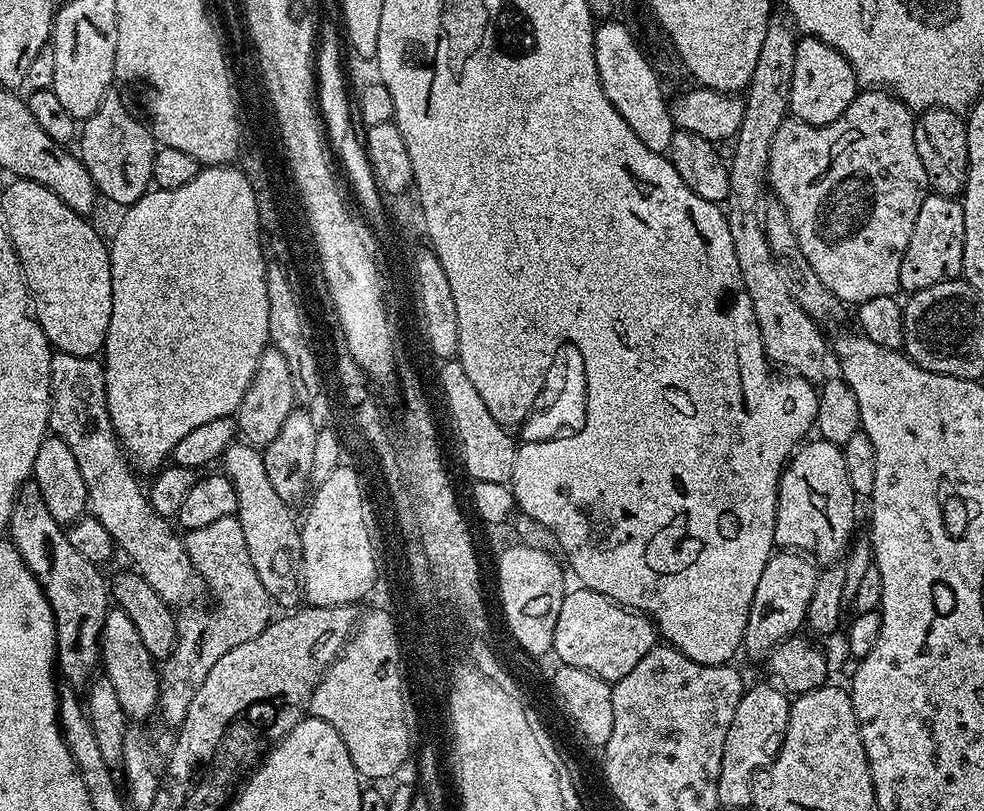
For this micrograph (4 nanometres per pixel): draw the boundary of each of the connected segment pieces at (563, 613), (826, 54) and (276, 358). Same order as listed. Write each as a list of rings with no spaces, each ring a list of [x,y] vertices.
[[[576,586],[573,592],[572,589],[565,591],[552,643],[552,652],[561,665],[586,670],[598,678],[615,682],[626,678],[657,644],[656,626],[641,612],[615,604],[610,598],[583,586]]]
[[[815,36],[797,39],[788,98],[788,111],[795,119],[806,122],[811,128],[826,126],[844,113],[857,91],[856,71],[838,49],[831,48]]]
[[[271,346],[265,348],[254,372],[254,378],[242,398],[239,408],[234,413],[234,419],[239,435],[247,443],[264,449],[267,444],[274,442],[278,438],[278,432],[282,430],[282,424],[291,414],[293,408],[297,407],[298,385],[292,371],[290,362],[277,350]]]

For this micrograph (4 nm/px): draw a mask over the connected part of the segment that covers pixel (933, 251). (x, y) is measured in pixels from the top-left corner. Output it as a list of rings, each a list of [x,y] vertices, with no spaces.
[[[929,194],[914,218],[914,234],[910,234],[910,246],[902,254],[900,267],[900,287],[911,294],[926,290],[938,282],[957,279],[964,270],[964,205],[951,196]]]

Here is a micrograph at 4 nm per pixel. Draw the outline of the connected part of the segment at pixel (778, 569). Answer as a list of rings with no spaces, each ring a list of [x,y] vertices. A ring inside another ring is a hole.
[[[774,554],[766,562],[766,570],[762,570],[762,578],[758,578],[758,590],[754,590],[754,602],[746,618],[742,645],[745,653],[767,657],[776,645],[805,627],[807,607],[815,594],[818,572],[811,559],[796,559],[800,560],[779,560],[779,555]]]

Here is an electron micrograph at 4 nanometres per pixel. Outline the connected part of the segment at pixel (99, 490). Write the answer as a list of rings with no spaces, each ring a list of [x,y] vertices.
[[[56,352],[50,362],[50,414],[48,426],[51,435],[66,442],[74,454],[78,467],[82,472],[82,479],[86,484],[88,505],[91,515],[98,518],[98,522],[108,531],[113,545],[120,548],[132,559],[131,567],[153,587],[165,603],[171,606],[183,605],[201,587],[202,581],[196,575],[194,566],[184,549],[184,541],[179,535],[172,533],[172,528],[165,517],[160,516],[152,508],[145,489],[140,489],[136,481],[137,473],[124,451],[124,445],[116,436],[114,426],[110,422],[110,410],[106,404],[106,382],[104,381],[104,365],[99,359],[91,356],[71,356],[65,352]]]

